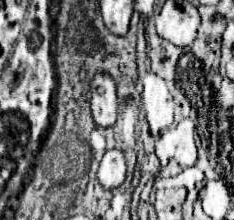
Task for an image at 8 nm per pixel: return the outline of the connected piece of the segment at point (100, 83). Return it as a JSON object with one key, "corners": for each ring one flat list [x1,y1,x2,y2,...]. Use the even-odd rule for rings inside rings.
{"corners":[[97,74,91,82,91,110,99,128,111,128,117,120,115,82,109,74]]}

